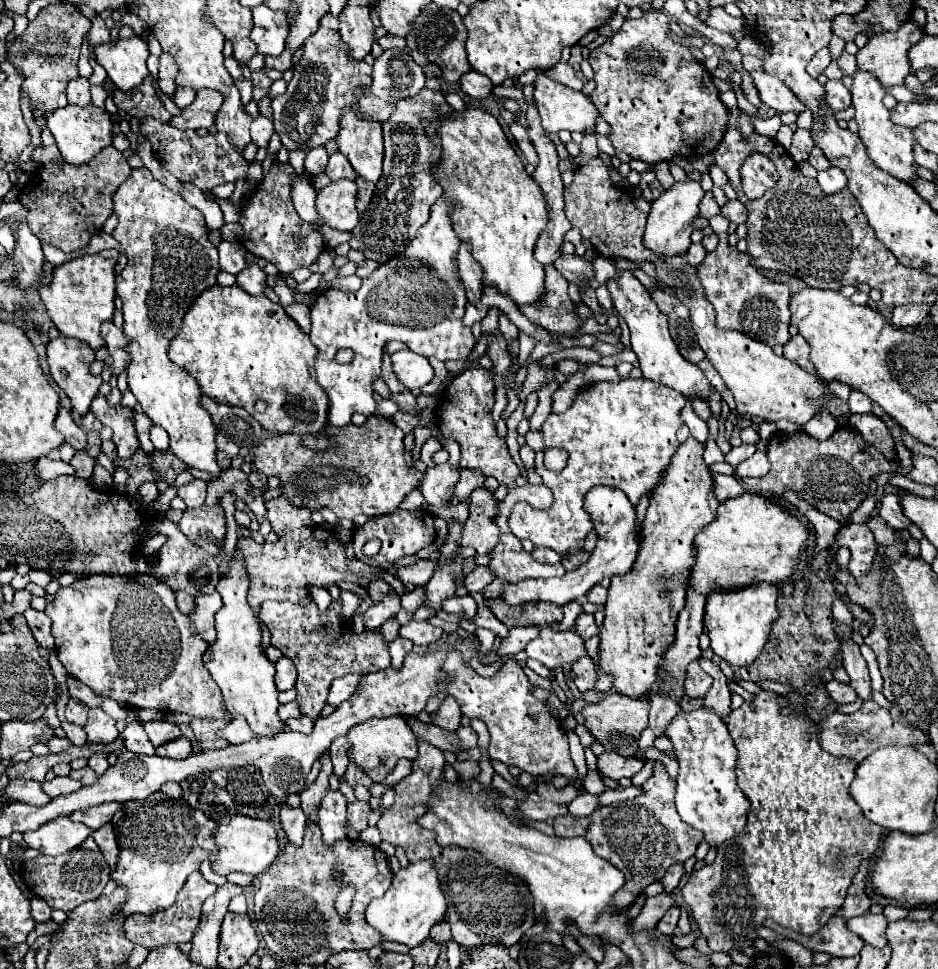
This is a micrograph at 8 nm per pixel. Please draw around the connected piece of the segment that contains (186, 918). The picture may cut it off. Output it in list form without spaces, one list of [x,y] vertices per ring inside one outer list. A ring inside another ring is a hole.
[[[194,871],[188,881],[184,883],[182,891],[178,893],[178,899],[172,907],[156,913],[156,917],[138,917],[138,915],[132,915],[124,921],[124,933],[126,937],[134,943],[134,945],[142,945],[146,947],[148,951],[152,949],[158,949],[162,945],[170,945],[170,943],[184,943],[184,941],[192,941],[192,935],[194,935],[194,929],[198,927],[198,921],[200,921],[200,907],[204,903],[206,897],[210,897],[212,893],[216,891],[216,885],[208,883],[200,871]]]

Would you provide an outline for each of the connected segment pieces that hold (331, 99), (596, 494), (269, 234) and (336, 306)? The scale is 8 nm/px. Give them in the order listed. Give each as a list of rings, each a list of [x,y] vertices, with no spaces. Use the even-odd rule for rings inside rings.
[[[320,27],[312,37],[304,43],[304,55],[294,69],[294,77],[288,83],[288,91],[280,97],[272,99],[272,115],[274,129],[280,135],[282,147],[288,151],[310,151],[326,145],[326,141],[334,139],[338,133],[340,109],[352,105],[354,97],[358,97],[358,109],[368,113],[368,117],[376,117],[376,121],[386,121],[392,115],[394,103],[384,103],[370,93],[372,67],[366,61],[348,61],[344,53],[344,45],[340,45],[340,35],[326,27]],[[364,85],[366,95],[360,95],[356,89]]]
[[[596,487],[588,493],[584,501],[586,511],[592,515],[594,529],[598,531],[600,539],[592,551],[592,557],[586,565],[580,565],[578,569],[566,573],[564,577],[552,577],[552,579],[528,579],[514,585],[502,587],[502,599],[504,601],[574,601],[586,597],[586,593],[598,585],[602,579],[610,579],[618,573],[628,573],[636,561],[638,549],[640,549],[640,525],[636,523],[636,507],[630,503],[630,499],[620,489],[610,487]]]
[[[272,165],[264,181],[260,183],[260,189],[256,189],[246,201],[238,221],[244,229],[242,245],[246,247],[246,251],[270,261],[284,275],[292,273],[298,267],[310,267],[326,247],[324,239],[312,231],[312,225],[304,223],[294,211],[290,197],[292,177],[296,177],[296,171],[290,165]]]
[[[442,195],[430,207],[428,221],[416,231],[408,247],[366,277],[356,293],[326,289],[312,305],[312,327],[308,335],[318,347],[316,377],[330,397],[330,425],[342,427],[350,423],[354,413],[370,417],[376,411],[372,383],[380,377],[382,351],[388,341],[402,341],[410,351],[440,361],[466,359],[472,353],[472,329],[462,325],[464,285],[458,275],[456,255],[460,239],[450,221],[452,205],[454,203]],[[344,347],[354,351],[354,359],[340,365],[334,355]]]

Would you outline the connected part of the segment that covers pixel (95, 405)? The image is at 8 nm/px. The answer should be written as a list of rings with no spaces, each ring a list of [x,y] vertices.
[[[98,395],[92,401],[90,407],[92,413],[96,413],[96,417],[114,431],[112,441],[116,445],[116,453],[120,459],[128,459],[136,447],[138,447],[138,437],[136,437],[136,429],[134,429],[134,421],[132,421],[132,411],[124,409],[124,407],[110,407],[104,395]]]

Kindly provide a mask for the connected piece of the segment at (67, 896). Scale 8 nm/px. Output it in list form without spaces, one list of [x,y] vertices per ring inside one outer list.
[[[88,837],[88,841],[68,853],[62,853],[60,857],[40,855],[26,861],[20,869],[20,875],[36,897],[44,899],[52,909],[62,909],[64,913],[70,913],[74,907],[100,897],[102,889],[110,879],[110,867],[104,861],[104,855],[100,853],[98,845],[92,841],[92,837]]]

